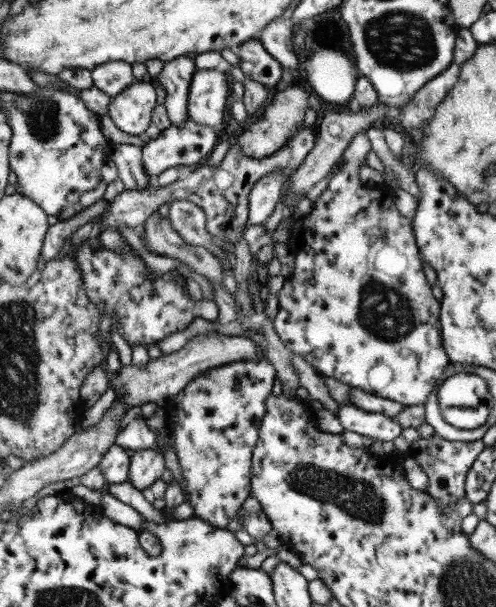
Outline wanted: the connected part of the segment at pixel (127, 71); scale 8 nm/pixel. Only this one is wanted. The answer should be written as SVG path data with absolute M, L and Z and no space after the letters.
M114 61L98 65L92 70L94 87L101 89L111 98L121 95L137 80L134 77L132 63L126 61Z

